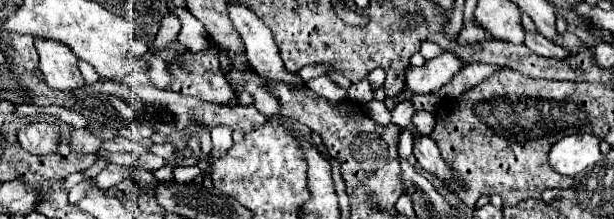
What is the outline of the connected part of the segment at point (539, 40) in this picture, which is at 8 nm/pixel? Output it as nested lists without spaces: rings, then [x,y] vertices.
[[[531,31],[525,35],[525,45],[543,55],[543,57],[557,57],[557,59],[565,59],[569,53],[565,49],[559,49],[559,45],[551,45],[551,41],[547,41],[543,35],[539,35],[537,31]]]

